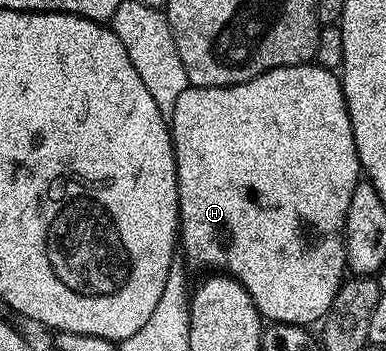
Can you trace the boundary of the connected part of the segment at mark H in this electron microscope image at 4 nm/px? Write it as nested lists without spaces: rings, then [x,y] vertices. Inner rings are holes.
[[[314,62],[281,66],[253,78],[249,82],[228,88],[192,88],[188,86],[177,98],[169,118],[171,145],[175,148],[175,169],[179,183],[179,231],[181,252],[192,269],[208,264],[211,270],[226,270],[245,286],[264,321],[277,324],[318,325],[333,306],[334,296],[345,281],[347,267],[347,215],[353,190],[361,182],[359,155],[353,138],[347,100],[343,97],[340,77],[330,68],[320,68]]]

